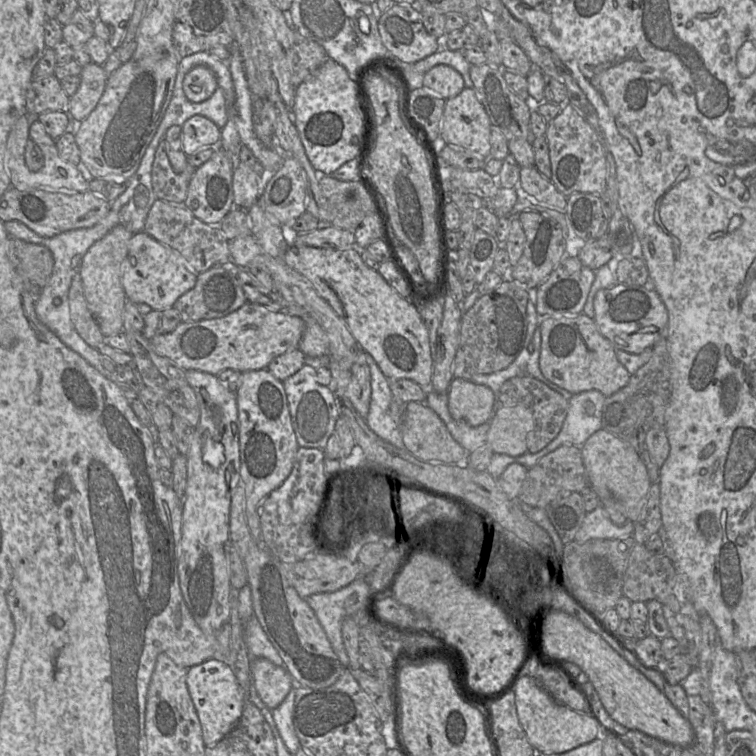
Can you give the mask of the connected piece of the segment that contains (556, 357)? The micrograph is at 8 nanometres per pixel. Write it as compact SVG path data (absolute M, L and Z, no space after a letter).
M583 313L575 316L548 317L541 321L539 329L541 332L539 367L543 376L554 384L572 394L597 390L605 397L616 393L628 384L631 374L617 359L616 349L599 331L593 318Z

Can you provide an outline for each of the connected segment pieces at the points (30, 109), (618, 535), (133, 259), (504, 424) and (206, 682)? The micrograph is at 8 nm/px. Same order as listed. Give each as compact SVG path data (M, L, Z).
M54 74L32 80L25 95L25 114L30 124L38 121L38 115L45 112L67 113L69 98Z
M598 506L593 511L586 513L574 541L585 543L591 539L627 539L632 537L633 530L632 521L627 520L624 525L617 526L610 520L606 510Z
M145 232L132 236L128 254L121 265L121 280L127 301L147 304L153 310L172 308L180 296L195 286L197 275L176 252Z
M525 405L500 406L487 435L494 453L521 456L528 452L528 436L534 430L532 411Z
M214 658L188 668L186 684L201 724L204 744L206 747L213 746L229 734L239 721L246 694L233 669Z

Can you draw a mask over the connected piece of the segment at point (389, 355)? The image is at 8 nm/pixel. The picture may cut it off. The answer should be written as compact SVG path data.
M291 245L283 261L308 279L318 294L345 320L361 348L371 355L388 379L410 379L429 391L433 362L429 331L415 304L399 295L361 259L360 250Z

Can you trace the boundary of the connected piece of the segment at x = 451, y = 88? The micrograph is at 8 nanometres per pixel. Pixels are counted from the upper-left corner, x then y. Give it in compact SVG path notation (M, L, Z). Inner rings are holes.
M439 64L425 74L423 87L431 89L447 100L461 93L465 82L463 76L453 67Z

